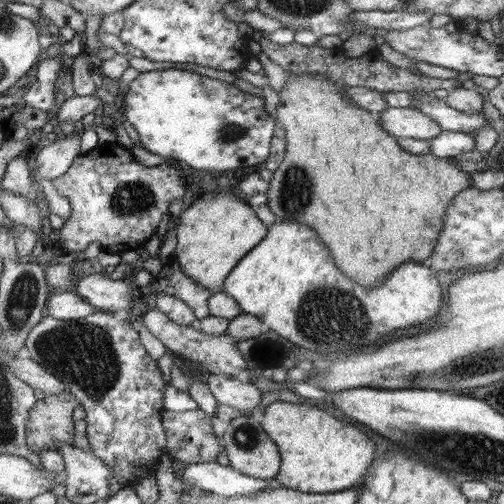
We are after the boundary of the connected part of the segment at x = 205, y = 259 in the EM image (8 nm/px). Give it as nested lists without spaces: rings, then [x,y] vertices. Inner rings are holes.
[[[230,187],[222,189],[214,200],[198,200],[184,210],[178,224],[177,245],[174,259],[181,271],[202,288],[216,294],[235,266],[267,236],[268,227],[255,213],[252,205],[235,195]]]

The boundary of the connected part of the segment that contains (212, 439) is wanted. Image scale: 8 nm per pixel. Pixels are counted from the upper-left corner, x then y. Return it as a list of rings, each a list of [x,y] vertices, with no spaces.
[[[164,410],[168,453],[180,463],[212,463],[225,450],[214,433],[211,414],[203,410],[172,412]]]

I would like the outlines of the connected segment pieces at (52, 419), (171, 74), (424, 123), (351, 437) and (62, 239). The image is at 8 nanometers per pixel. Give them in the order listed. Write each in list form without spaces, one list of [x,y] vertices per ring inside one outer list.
[[[68,390],[38,399],[29,412],[26,444],[40,456],[42,450],[57,450],[60,444],[74,443],[75,425],[72,412],[80,401]]]
[[[164,69],[164,70],[152,70],[140,73],[138,78],[134,78],[130,84],[128,84],[128,92],[124,96],[123,101],[123,118],[128,120],[139,134],[140,146],[152,152],[152,154],[158,154],[162,158],[174,158],[176,164],[182,162],[186,164],[183,167],[191,167],[193,171],[211,171],[217,175],[223,174],[226,170],[236,170],[236,168],[246,168],[246,166],[256,166],[256,164],[262,164],[266,162],[267,158],[271,156],[271,144],[274,134],[274,120],[269,114],[266,114],[264,110],[264,97],[252,96],[242,90],[239,90],[234,84],[227,84],[220,82],[220,80],[213,80],[208,76],[200,75],[195,71],[185,69]]]
[[[388,107],[378,115],[380,126],[396,138],[431,141],[442,131],[441,126],[431,116],[412,107]]]
[[[275,401],[266,405],[258,416],[266,435],[276,444],[282,456],[278,479],[282,487],[307,494],[342,492],[360,484],[374,460],[374,442],[358,428],[346,426],[311,404]]]
[[[117,142],[98,143],[85,155],[76,157],[71,168],[52,181],[71,206],[70,216],[58,235],[58,243],[70,252],[84,251],[92,242],[98,242],[107,254],[136,251],[142,242],[156,234],[170,204],[186,194],[186,187],[180,182],[179,166],[161,163],[146,167]]]

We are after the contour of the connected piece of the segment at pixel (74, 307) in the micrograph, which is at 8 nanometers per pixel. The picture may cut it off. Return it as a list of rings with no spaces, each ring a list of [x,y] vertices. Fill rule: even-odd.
[[[73,291],[50,294],[50,299],[47,300],[45,308],[46,314],[52,315],[52,318],[64,319],[65,321],[86,318],[97,310],[87,299]]]

